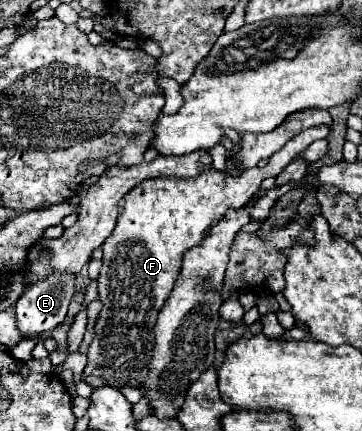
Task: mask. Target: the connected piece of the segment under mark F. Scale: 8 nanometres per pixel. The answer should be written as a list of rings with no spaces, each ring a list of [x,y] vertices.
[[[329,126],[325,128],[309,128],[295,138],[291,138],[285,148],[275,152],[269,158],[269,164],[265,168],[249,168],[241,176],[233,178],[225,172],[219,172],[211,166],[201,168],[201,174],[197,178],[175,178],[175,176],[159,176],[159,178],[149,178],[141,184],[137,184],[133,190],[125,194],[125,208],[117,218],[117,226],[113,234],[103,242],[103,268],[99,274],[99,300],[103,302],[103,310],[99,320],[95,322],[95,338],[89,346],[87,354],[87,366],[85,374],[87,376],[101,376],[107,378],[111,386],[123,388],[123,386],[133,386],[139,388],[141,380],[145,380],[147,364],[153,356],[153,324],[157,320],[157,312],[163,308],[169,292],[173,290],[173,284],[179,276],[181,260],[183,254],[201,244],[201,240],[209,234],[209,228],[221,220],[225,214],[225,208],[241,208],[241,204],[247,204],[247,200],[257,192],[261,186],[261,180],[269,176],[277,176],[297,154],[301,154],[311,142],[319,138],[329,136]]]

